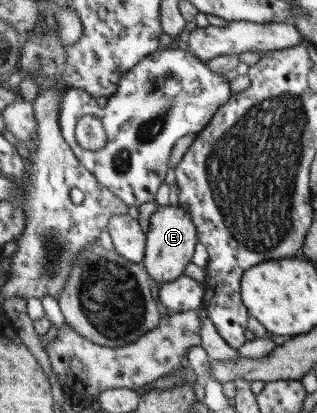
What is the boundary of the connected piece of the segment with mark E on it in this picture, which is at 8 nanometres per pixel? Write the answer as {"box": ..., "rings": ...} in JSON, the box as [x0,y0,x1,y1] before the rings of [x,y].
{"box":[143,205,199,288],"rings":[[[167,205],[156,209],[149,221],[148,243],[143,265],[147,268],[152,284],[161,288],[186,274],[188,266],[193,262],[193,254],[195,254],[199,236],[187,208],[180,205]]]}

